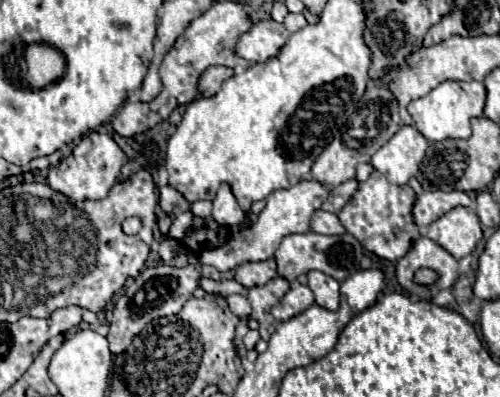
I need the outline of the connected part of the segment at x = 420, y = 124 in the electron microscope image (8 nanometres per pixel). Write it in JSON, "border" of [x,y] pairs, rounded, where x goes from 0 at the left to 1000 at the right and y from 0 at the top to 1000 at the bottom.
{"border":[[[892,202],[852,242],[816,262],[816,282],[828,297],[828,317],[852,353],[896,353],[896,348],[924,348],[940,343],[940,302],[968,287],[968,212],[964,207],[920,207],[920,202]]]}

